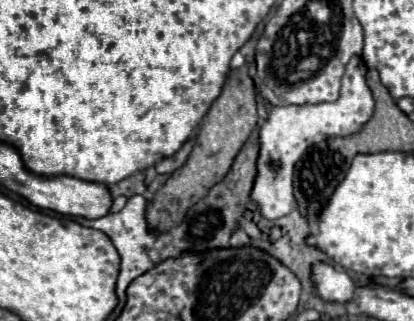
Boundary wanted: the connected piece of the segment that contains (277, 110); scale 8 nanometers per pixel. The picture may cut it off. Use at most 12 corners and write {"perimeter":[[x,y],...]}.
{"perimeter":[[352,57],[334,103],[272,107],[258,133],[252,201],[268,221],[296,207],[308,147],[372,119],[368,67]]}

